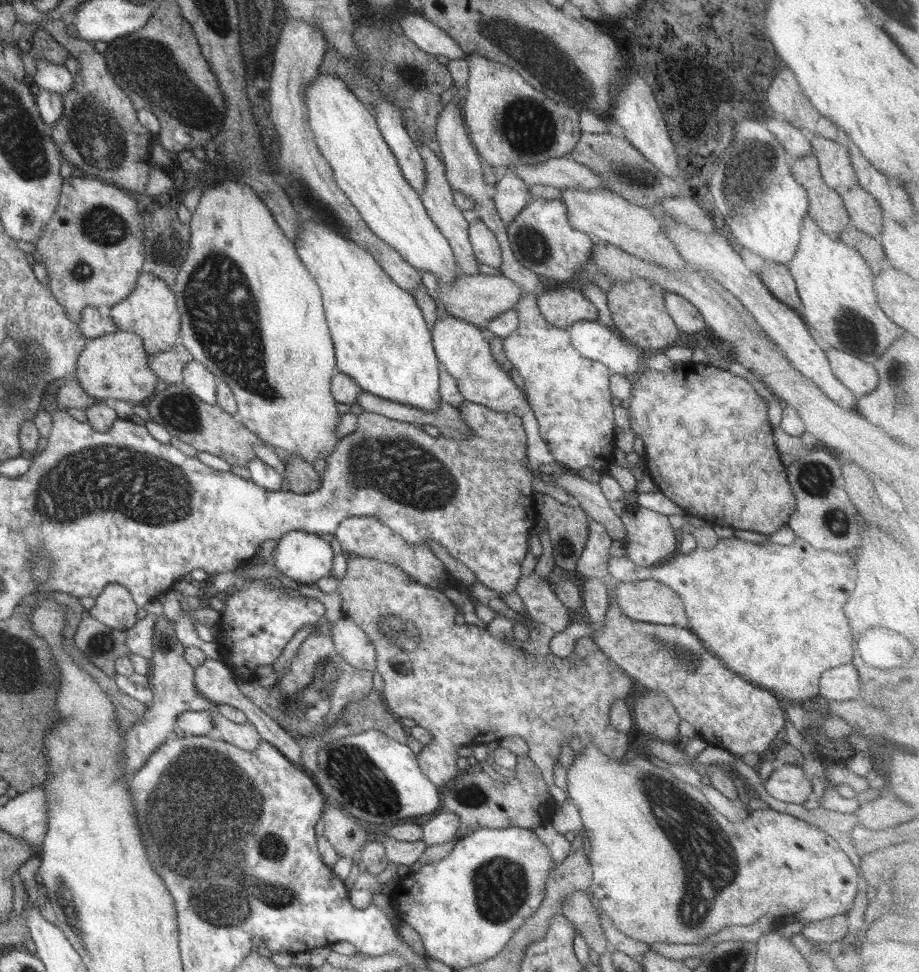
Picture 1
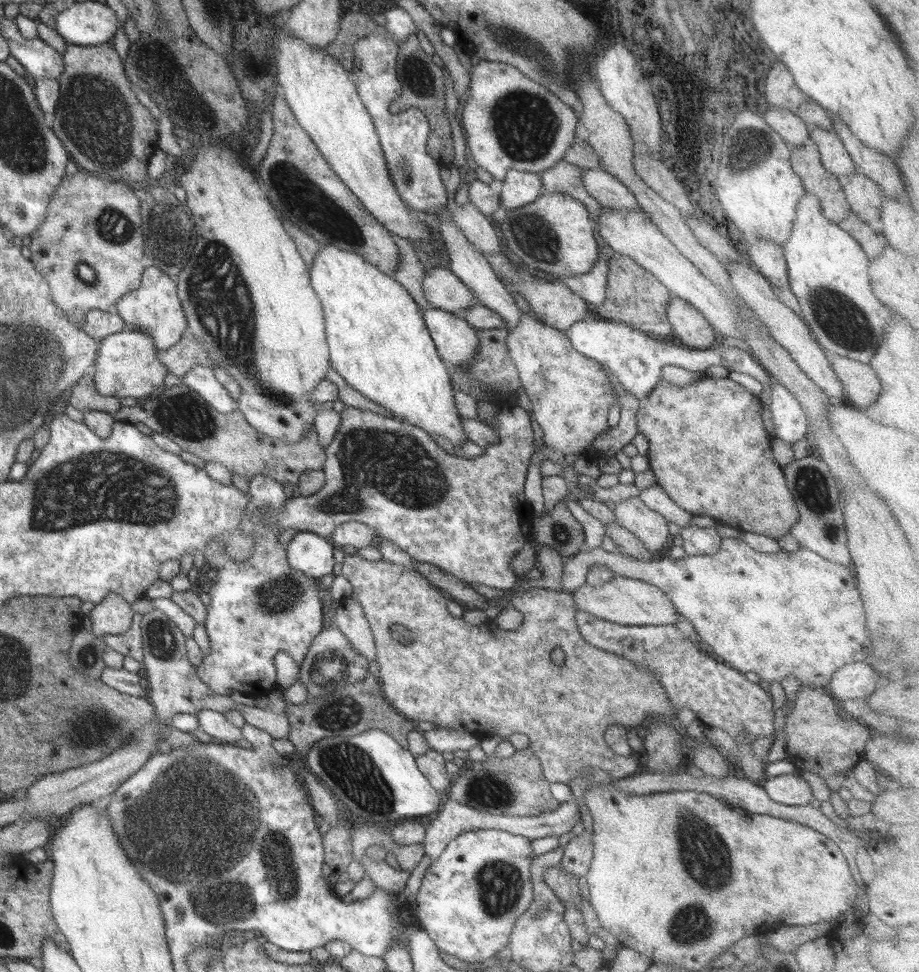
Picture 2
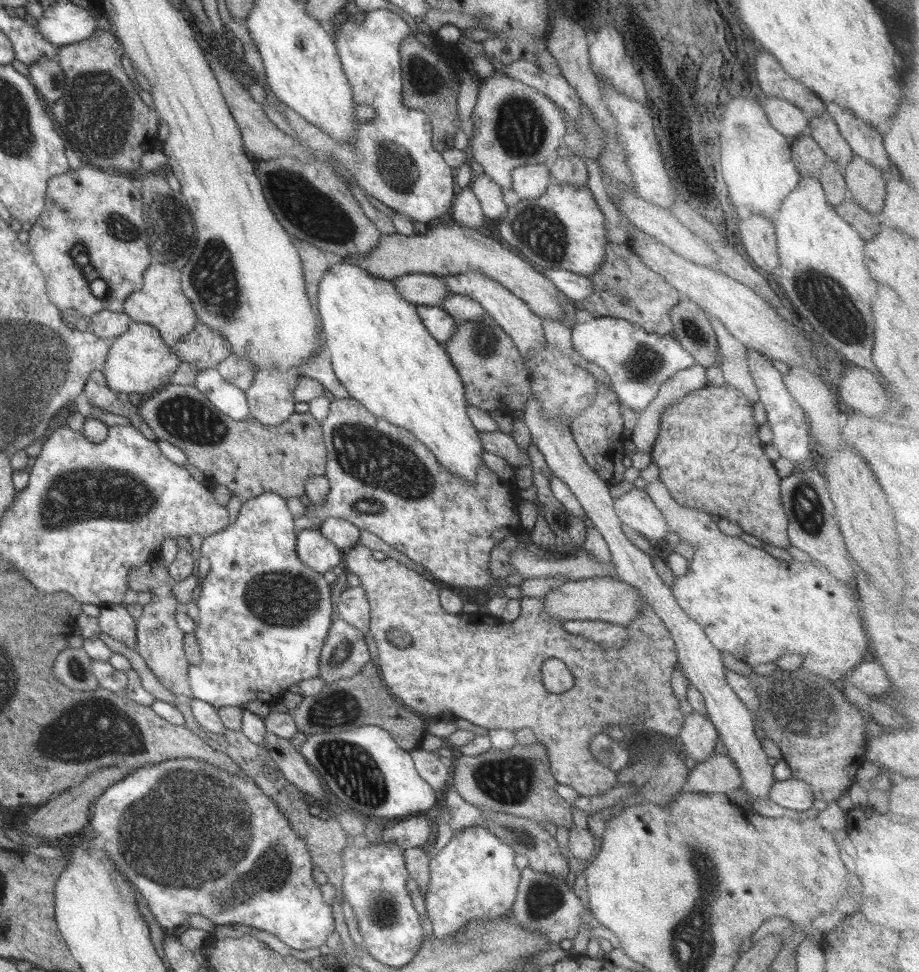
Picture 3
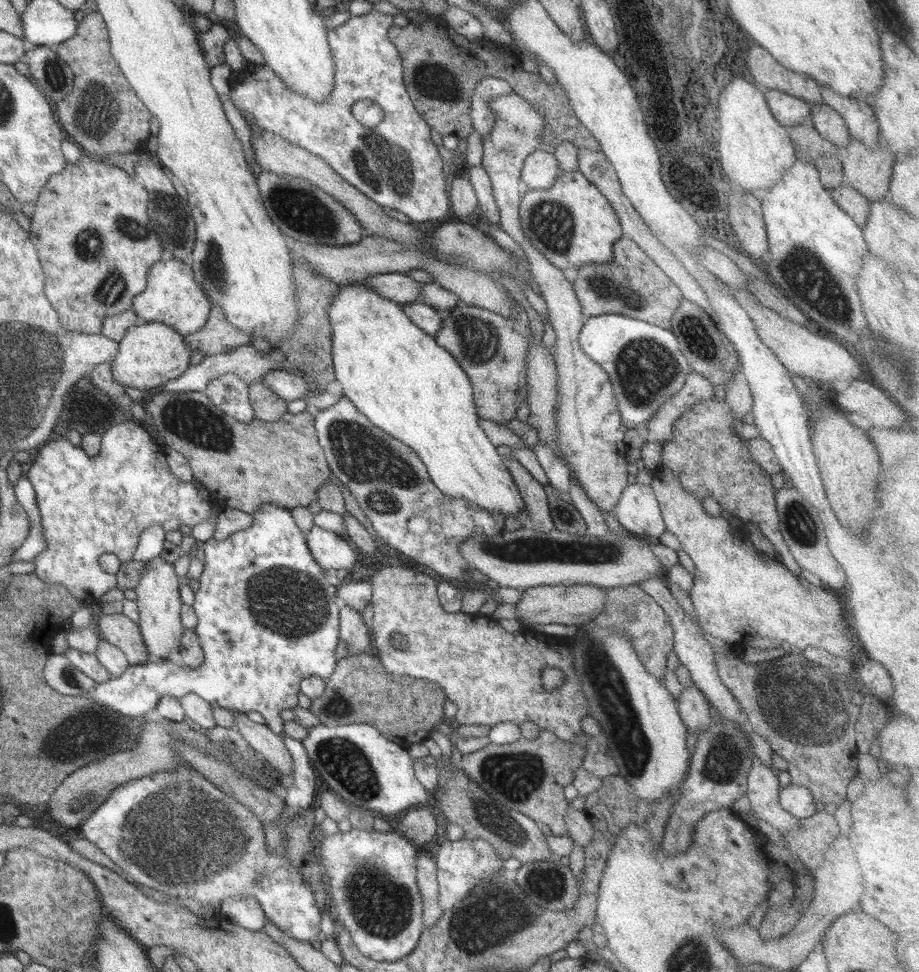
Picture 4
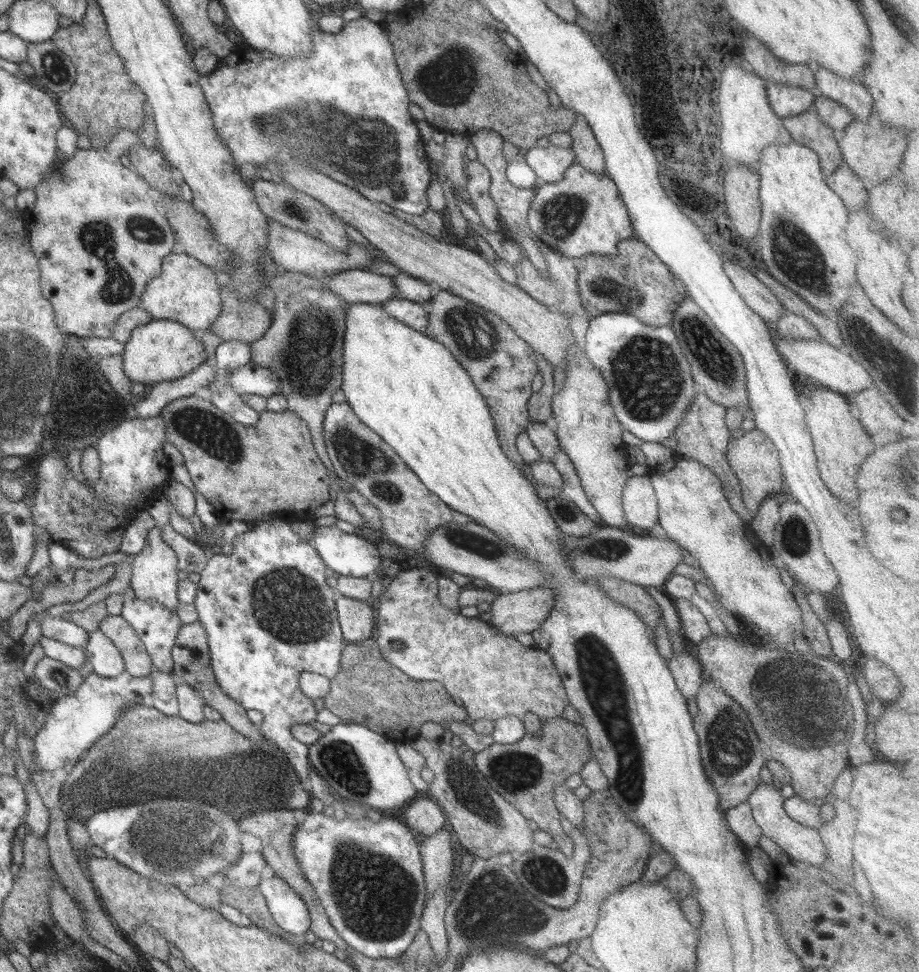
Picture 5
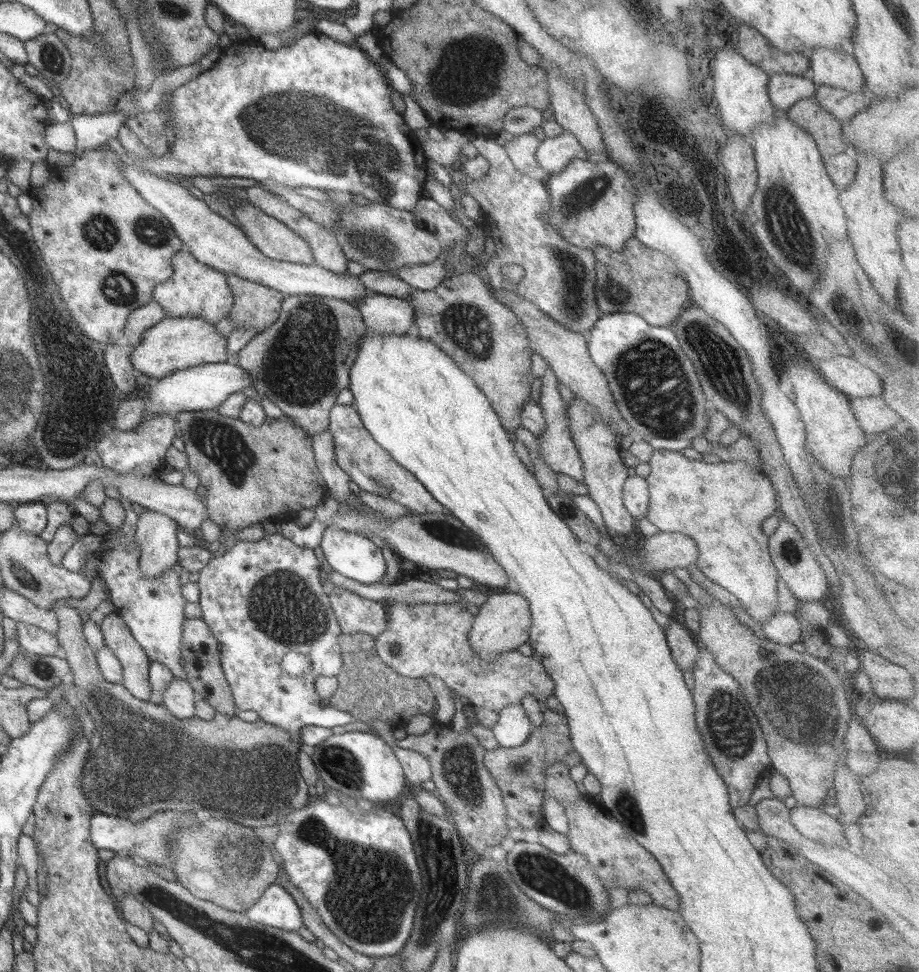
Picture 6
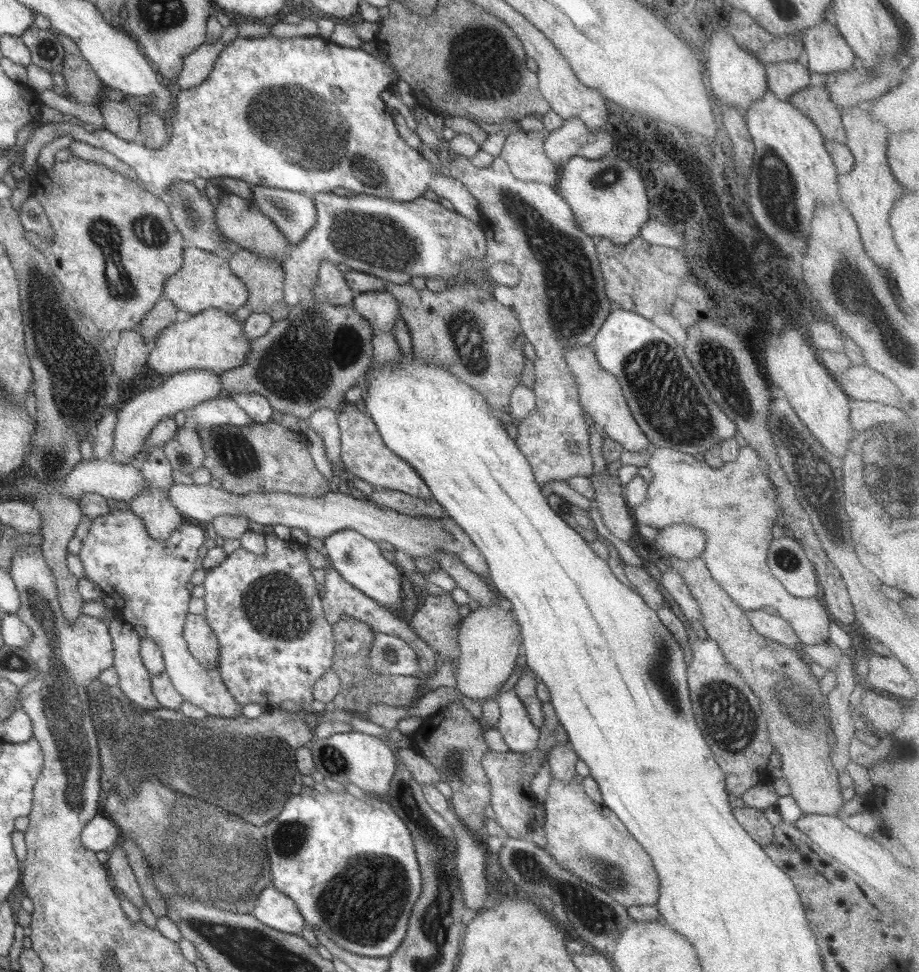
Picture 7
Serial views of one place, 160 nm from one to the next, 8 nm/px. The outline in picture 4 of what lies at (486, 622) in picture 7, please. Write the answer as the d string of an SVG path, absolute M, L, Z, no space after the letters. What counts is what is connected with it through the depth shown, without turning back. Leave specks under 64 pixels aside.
M574 585L574 586L542 586L526 589L522 599L514 605L516 609L516 620L523 625L524 622L534 622L534 624L562 624L565 626L578 626L588 621L595 620L598 614L606 608L606 594L604 589L594 585Z

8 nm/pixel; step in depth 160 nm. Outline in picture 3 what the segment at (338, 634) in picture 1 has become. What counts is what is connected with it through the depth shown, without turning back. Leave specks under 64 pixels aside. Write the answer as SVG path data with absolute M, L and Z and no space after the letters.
M348 587L345 592L338 596L336 610L340 619L348 625L368 633L370 629L370 604L366 597L366 591L360 587Z

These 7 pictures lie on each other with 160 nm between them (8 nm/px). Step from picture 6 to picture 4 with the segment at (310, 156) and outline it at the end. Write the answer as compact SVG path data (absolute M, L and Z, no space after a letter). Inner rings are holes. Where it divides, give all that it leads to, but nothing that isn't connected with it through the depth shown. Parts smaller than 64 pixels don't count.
M372 10L364 16L351 16L344 24L333 29L328 29L328 44L332 51L332 58L335 62L333 79L334 91L328 94L328 99L322 101L322 103L314 103L314 101L310 101L310 99L306 97L306 94L298 94L294 93L294 91L290 91L290 89L282 83L282 79L276 76L276 73L269 67L262 64L254 64L252 62L248 62L245 69L242 70L242 72L238 72L242 74L241 78L237 79L237 82L234 82L233 88L229 86L229 96L236 108L238 108L242 118L244 118L248 124L258 125L263 131L270 131L272 134L280 136L280 138L286 140L288 144L304 148L304 150L310 152L310 154L314 154L324 159L344 180L346 180L346 182L349 182L362 192L362 194L365 194L383 208L393 208L398 212L404 213L410 219L410 222L424 223L432 220L441 221L448 214L450 207L450 205L448 205L448 193L446 194L446 177L448 175L448 170L447 166L442 161L442 157L438 153L436 145L432 142L429 124L425 122L420 114L418 114L416 108L413 106L410 94L406 91L403 80L403 60L401 59L397 46L389 39L389 30L392 25L394 25L394 16ZM362 100L370 100L382 108L384 120L382 120L376 128L366 128L364 125L358 123L358 120L352 115L352 106L356 104L356 102Z

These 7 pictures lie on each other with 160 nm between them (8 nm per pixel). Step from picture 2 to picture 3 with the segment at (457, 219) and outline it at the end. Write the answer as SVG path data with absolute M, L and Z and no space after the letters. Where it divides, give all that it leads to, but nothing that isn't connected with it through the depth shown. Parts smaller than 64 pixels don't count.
M469 186L462 190L457 189L450 207L452 220L460 227L478 231L478 228L486 224L482 205Z

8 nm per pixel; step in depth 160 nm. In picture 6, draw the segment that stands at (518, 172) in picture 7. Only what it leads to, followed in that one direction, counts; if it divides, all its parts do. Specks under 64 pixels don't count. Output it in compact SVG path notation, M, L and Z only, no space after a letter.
M531 132L515 137L514 140L506 143L503 148L514 166L522 174L528 175L535 168L540 167L536 160L536 152L540 144L540 140Z

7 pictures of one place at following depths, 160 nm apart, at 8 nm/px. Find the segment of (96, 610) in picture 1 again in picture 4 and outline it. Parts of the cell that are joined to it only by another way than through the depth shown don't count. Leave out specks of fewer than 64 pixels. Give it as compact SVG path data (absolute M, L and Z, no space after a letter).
M122 613L102 615L99 624L103 638L119 648L127 656L130 665L149 660L139 625L130 618Z

